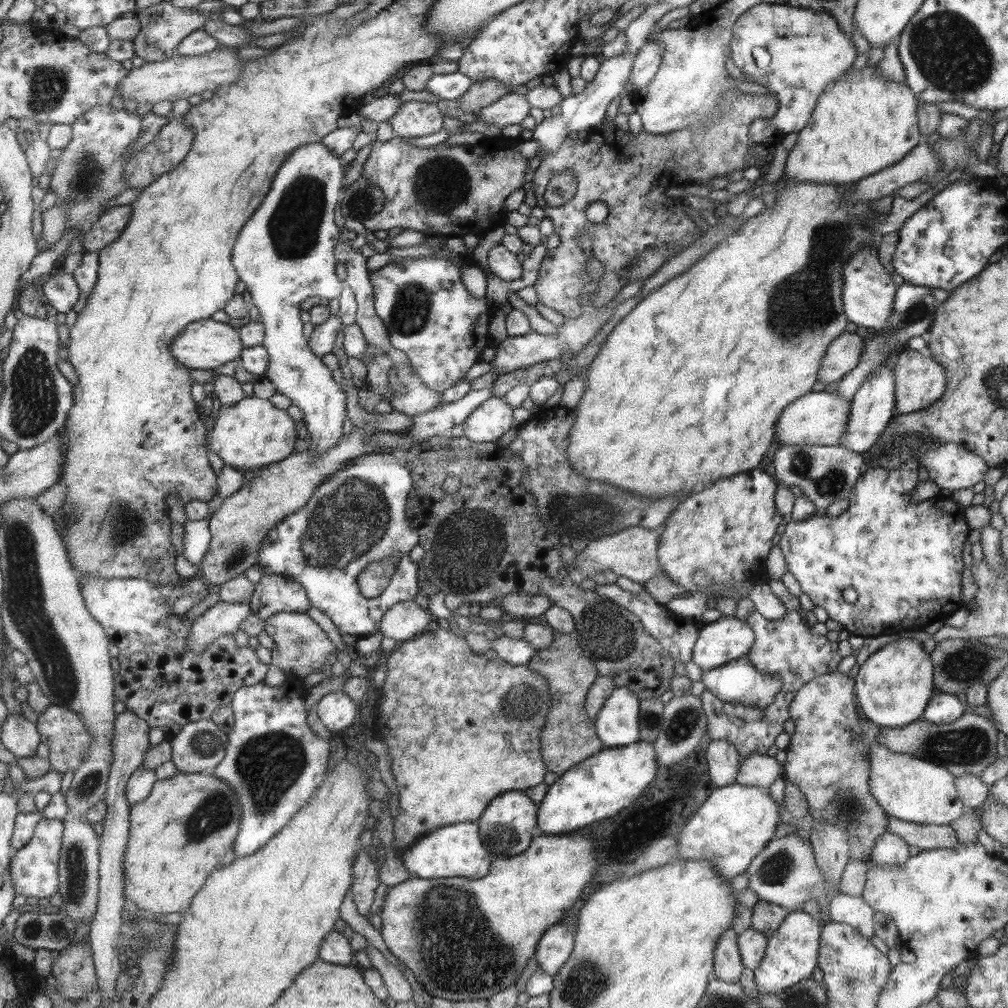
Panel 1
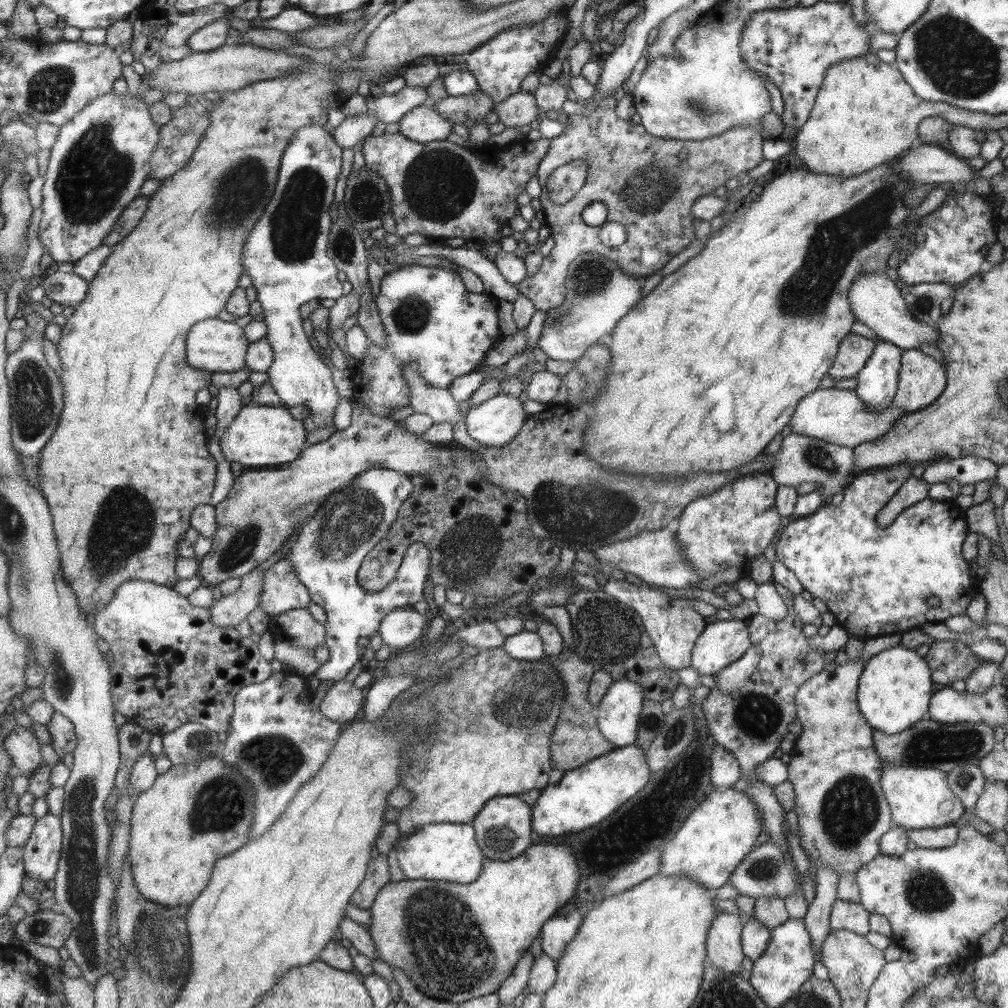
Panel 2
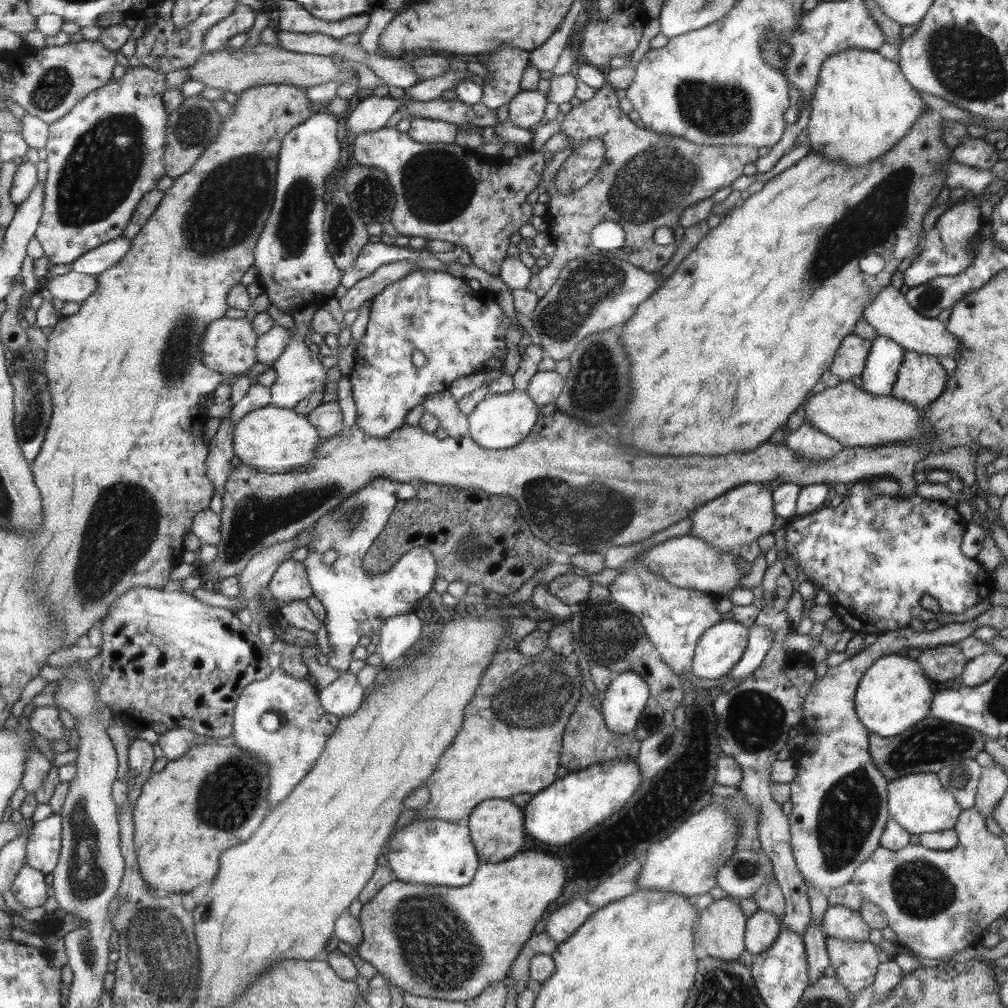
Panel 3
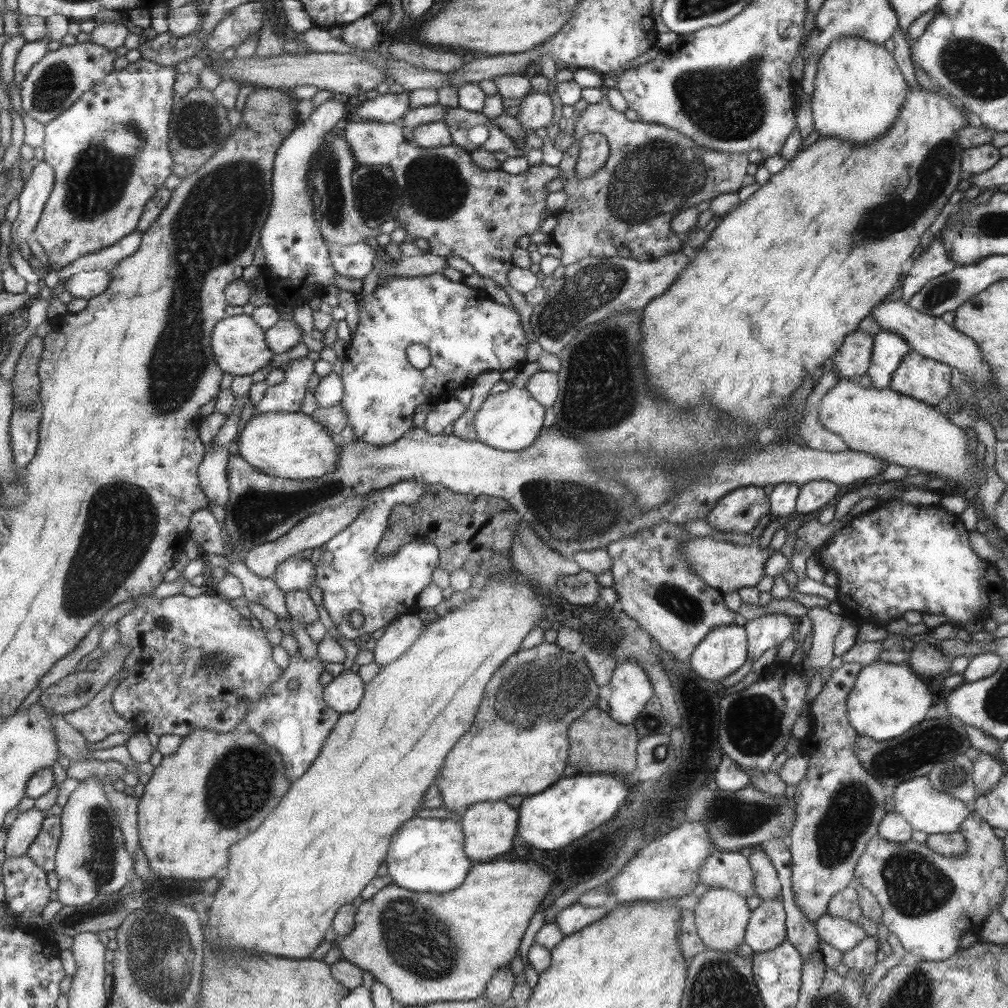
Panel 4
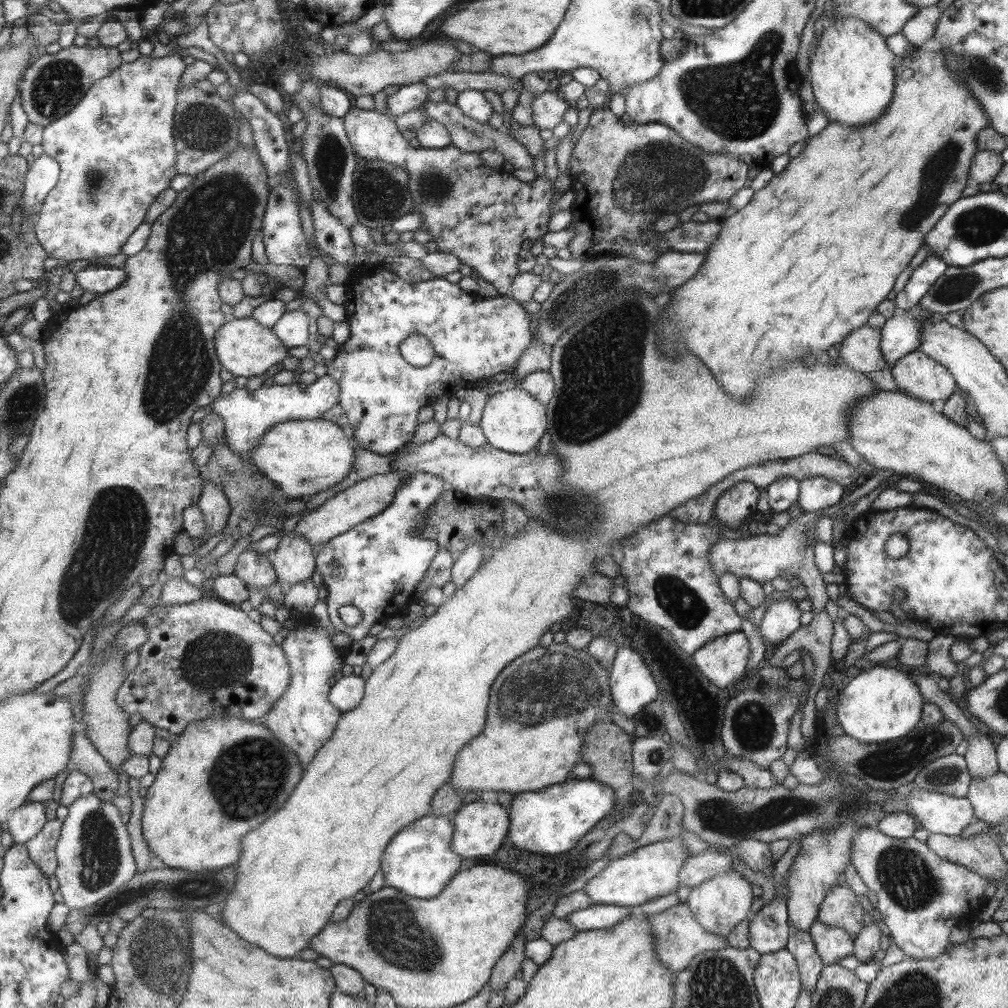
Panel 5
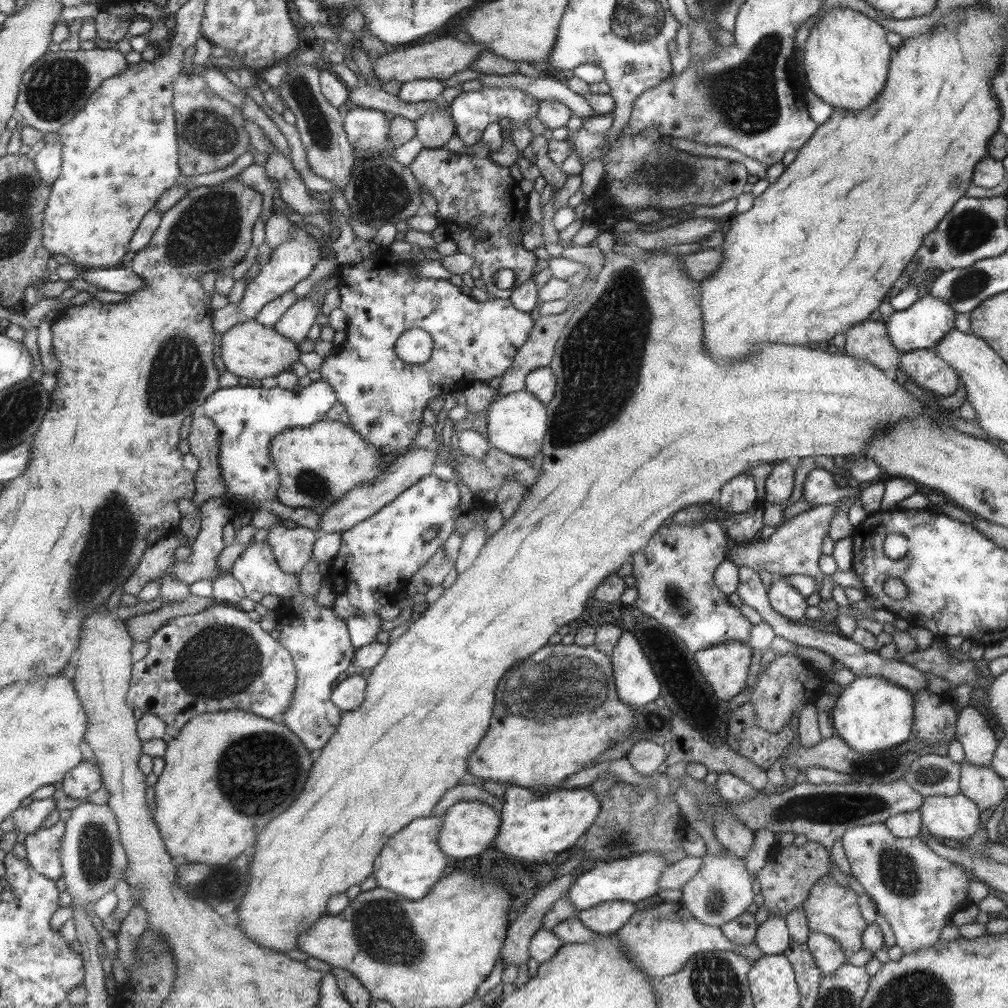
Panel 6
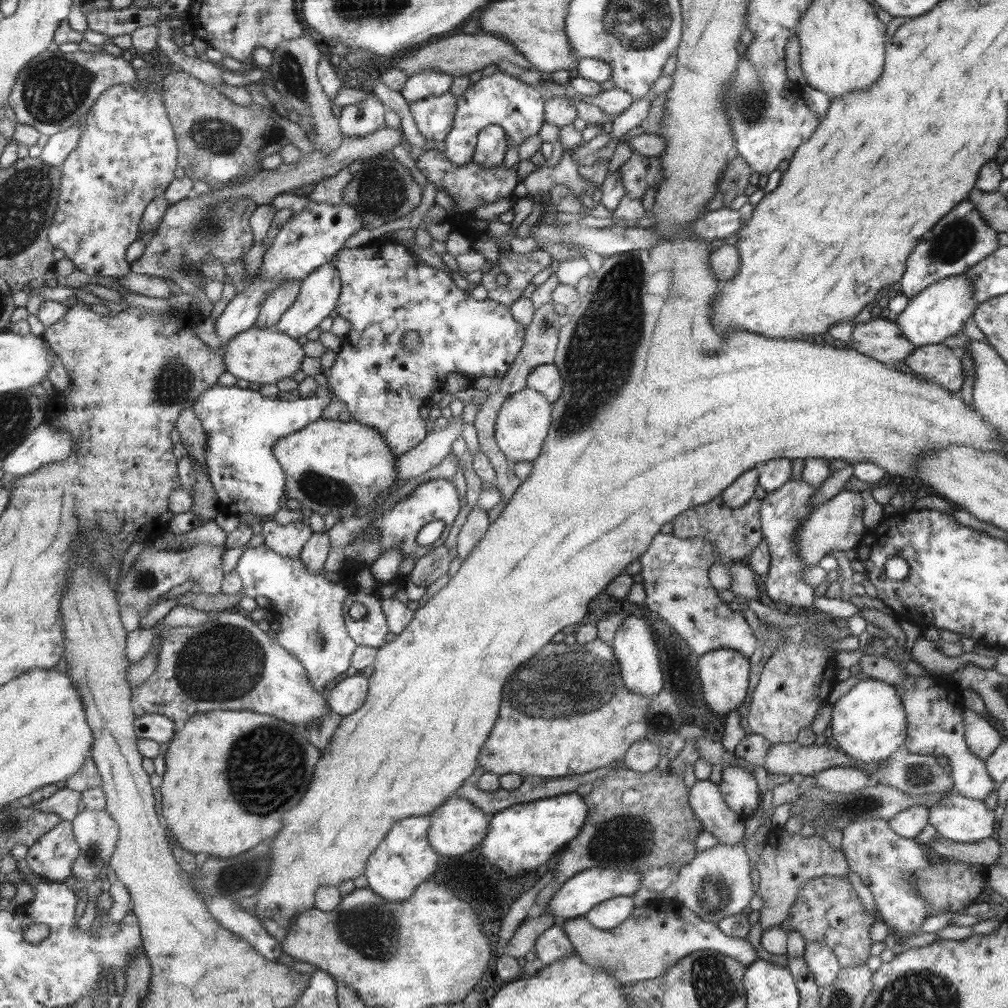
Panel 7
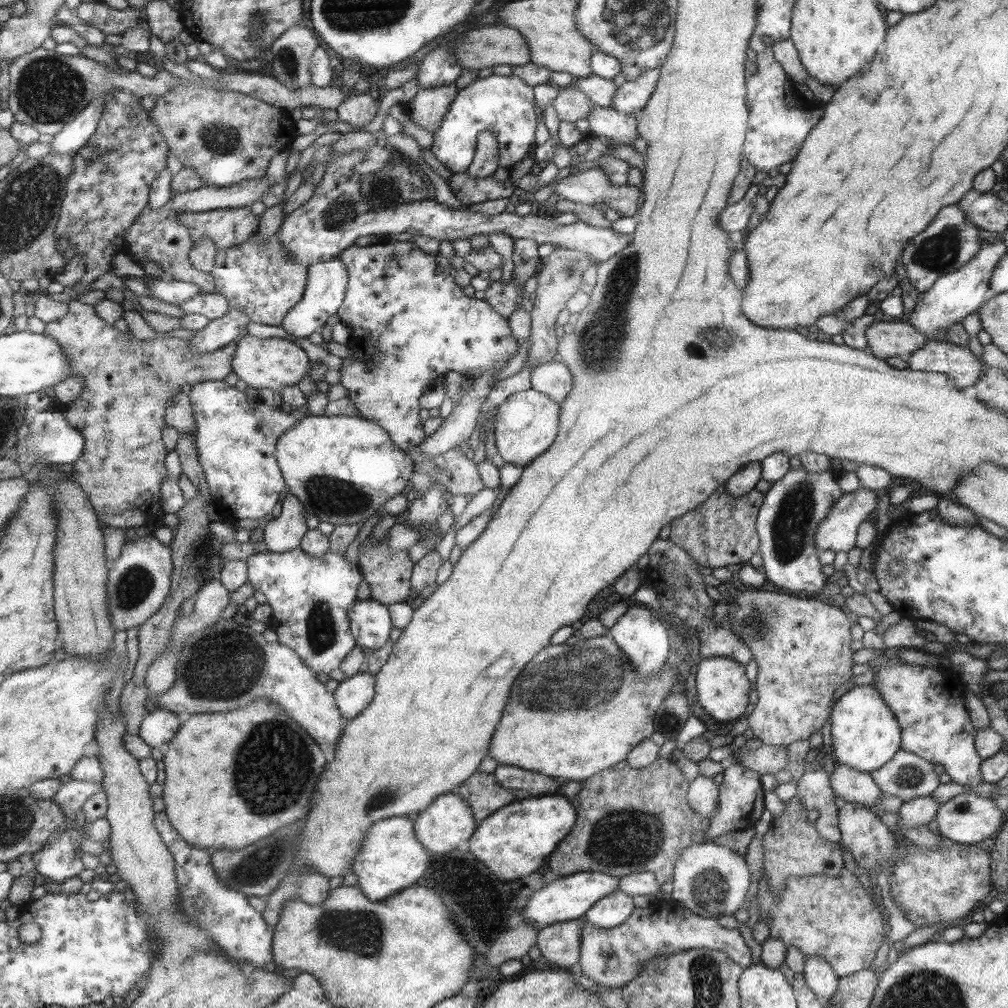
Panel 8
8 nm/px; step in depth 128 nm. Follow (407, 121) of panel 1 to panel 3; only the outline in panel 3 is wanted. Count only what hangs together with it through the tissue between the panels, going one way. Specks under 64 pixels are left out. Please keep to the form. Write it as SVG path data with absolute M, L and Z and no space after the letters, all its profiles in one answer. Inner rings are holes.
M413 116L410 122L407 134L419 143L426 143L427 145L437 142L454 143L458 132L458 127L449 122L417 116Z

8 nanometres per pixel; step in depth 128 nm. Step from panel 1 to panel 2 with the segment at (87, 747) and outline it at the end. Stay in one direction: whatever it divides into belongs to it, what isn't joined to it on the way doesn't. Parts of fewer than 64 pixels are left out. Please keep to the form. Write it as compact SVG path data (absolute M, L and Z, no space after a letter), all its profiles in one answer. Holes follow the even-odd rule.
M56 711L50 721L49 729L53 734L53 746L60 762L71 762L81 742L75 722L65 714Z

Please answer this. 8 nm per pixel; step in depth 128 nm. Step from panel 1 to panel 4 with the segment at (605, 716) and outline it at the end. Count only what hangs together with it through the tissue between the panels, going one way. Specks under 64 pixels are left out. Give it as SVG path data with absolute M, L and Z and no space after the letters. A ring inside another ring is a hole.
M632 660L617 663L609 682L612 690L607 712L618 724L630 725L655 694L652 680L644 667Z

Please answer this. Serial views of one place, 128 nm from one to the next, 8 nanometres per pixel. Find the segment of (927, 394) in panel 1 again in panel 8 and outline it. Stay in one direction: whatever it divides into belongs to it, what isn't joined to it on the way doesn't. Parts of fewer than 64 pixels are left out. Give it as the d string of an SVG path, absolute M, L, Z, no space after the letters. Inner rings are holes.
M928 339L926 345L908 356L906 361L912 371L944 374L961 389L976 385L987 369L969 347L932 339Z

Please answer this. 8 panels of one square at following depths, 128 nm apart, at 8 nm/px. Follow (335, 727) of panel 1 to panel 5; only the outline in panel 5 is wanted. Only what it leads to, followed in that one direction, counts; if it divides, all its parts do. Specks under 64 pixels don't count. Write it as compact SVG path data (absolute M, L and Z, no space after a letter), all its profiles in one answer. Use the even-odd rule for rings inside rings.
M354 673L339 676L333 688L329 690L329 701L342 713L357 709L364 696L364 679Z

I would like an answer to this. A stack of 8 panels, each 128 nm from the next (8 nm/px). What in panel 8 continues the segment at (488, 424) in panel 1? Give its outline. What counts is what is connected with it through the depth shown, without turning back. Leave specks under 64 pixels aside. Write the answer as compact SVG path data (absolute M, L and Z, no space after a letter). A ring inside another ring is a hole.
M527 389L509 395L497 406L494 440L498 452L508 464L525 467L540 457L557 440L560 427L560 404L542 391Z

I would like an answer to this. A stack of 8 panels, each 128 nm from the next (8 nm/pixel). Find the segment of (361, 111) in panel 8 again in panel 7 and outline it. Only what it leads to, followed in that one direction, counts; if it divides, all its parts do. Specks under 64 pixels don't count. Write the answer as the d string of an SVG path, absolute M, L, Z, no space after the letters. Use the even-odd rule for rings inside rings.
M370 94L368 99L342 109L339 120L341 131L350 138L372 134L384 126L386 112L380 99Z

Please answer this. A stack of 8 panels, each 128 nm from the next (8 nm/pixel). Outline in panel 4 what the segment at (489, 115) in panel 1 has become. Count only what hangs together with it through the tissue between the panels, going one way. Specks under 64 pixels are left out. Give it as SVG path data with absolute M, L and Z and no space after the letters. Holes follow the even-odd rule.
M541 92L528 94L522 99L519 111L515 116L522 128L538 130L549 126L554 114L551 96Z

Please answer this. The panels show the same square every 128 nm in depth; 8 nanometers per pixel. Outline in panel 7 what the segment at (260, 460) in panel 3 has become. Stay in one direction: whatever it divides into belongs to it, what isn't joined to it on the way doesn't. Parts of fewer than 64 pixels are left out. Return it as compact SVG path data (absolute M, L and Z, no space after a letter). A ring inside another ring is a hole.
M321 418L299 432L282 438L274 446L273 453L285 469L286 498L297 500L308 513L332 514L339 518L356 516L360 507L367 507L397 481L397 456L384 437L369 426L352 420L342 422Z

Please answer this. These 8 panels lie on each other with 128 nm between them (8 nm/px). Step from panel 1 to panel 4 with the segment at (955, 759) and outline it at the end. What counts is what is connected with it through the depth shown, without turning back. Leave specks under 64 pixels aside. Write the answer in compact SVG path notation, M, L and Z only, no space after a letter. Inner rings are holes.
M944 717L940 720L926 720L926 722L920 722L920 726L914 725L908 732L904 733L902 738L892 738L890 744L876 742L871 736L859 735L855 753L866 766L868 774L878 778L878 782L881 782L882 786L898 788L902 782L926 777L938 763L965 754L971 747L965 726L958 719ZM888 756L890 756L890 772L888 772Z

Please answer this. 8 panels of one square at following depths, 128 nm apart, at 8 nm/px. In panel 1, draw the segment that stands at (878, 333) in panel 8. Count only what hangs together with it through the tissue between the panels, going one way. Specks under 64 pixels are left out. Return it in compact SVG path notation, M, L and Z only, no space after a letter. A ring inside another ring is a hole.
M860 331L855 334L843 333L826 349L825 360L818 370L817 381L826 385L840 382L846 374L858 368L865 345L866 342Z

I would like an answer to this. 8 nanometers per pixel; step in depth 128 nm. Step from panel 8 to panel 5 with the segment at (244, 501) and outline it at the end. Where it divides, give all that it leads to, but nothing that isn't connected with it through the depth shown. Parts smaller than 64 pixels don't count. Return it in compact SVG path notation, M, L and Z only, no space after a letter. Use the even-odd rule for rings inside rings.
M322 376L304 390L299 381L287 385L271 385L260 387L254 392L247 389L234 389L231 393L224 394L214 401L213 412L225 420L225 442L227 446L243 461L251 462L252 450L270 430L274 424L291 420L320 419L327 411L339 404L341 400L341 386L330 376Z

